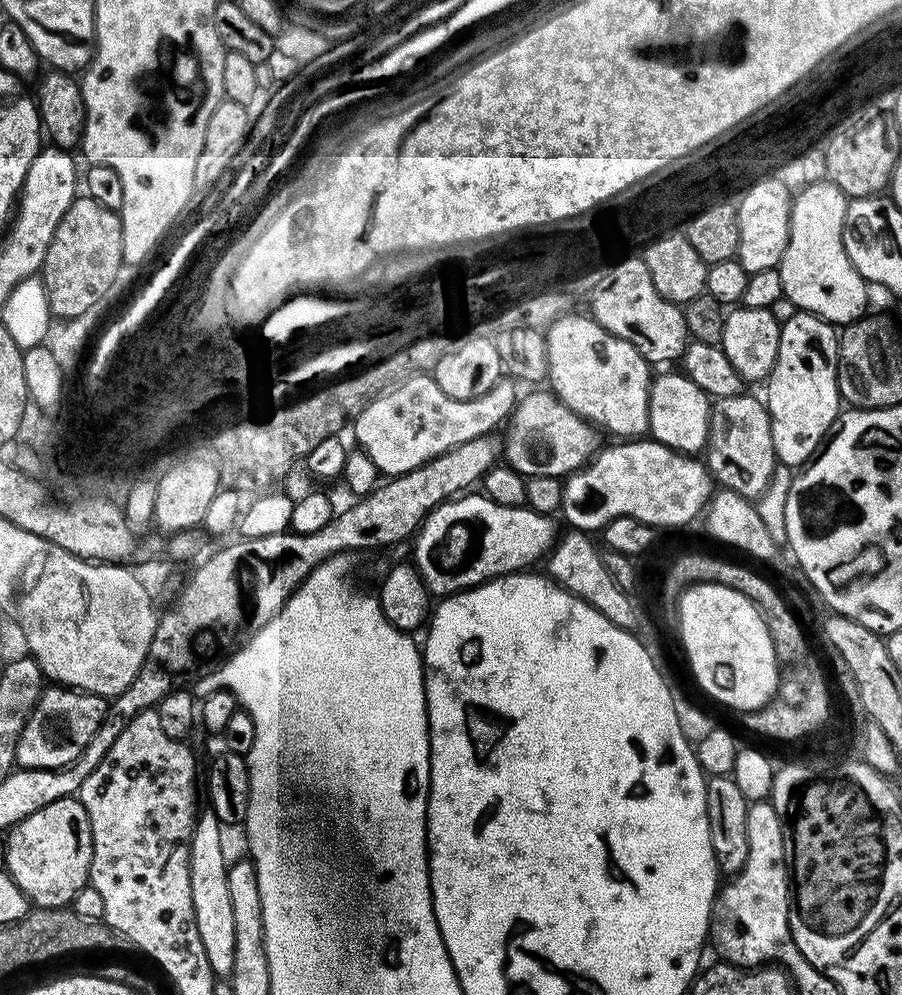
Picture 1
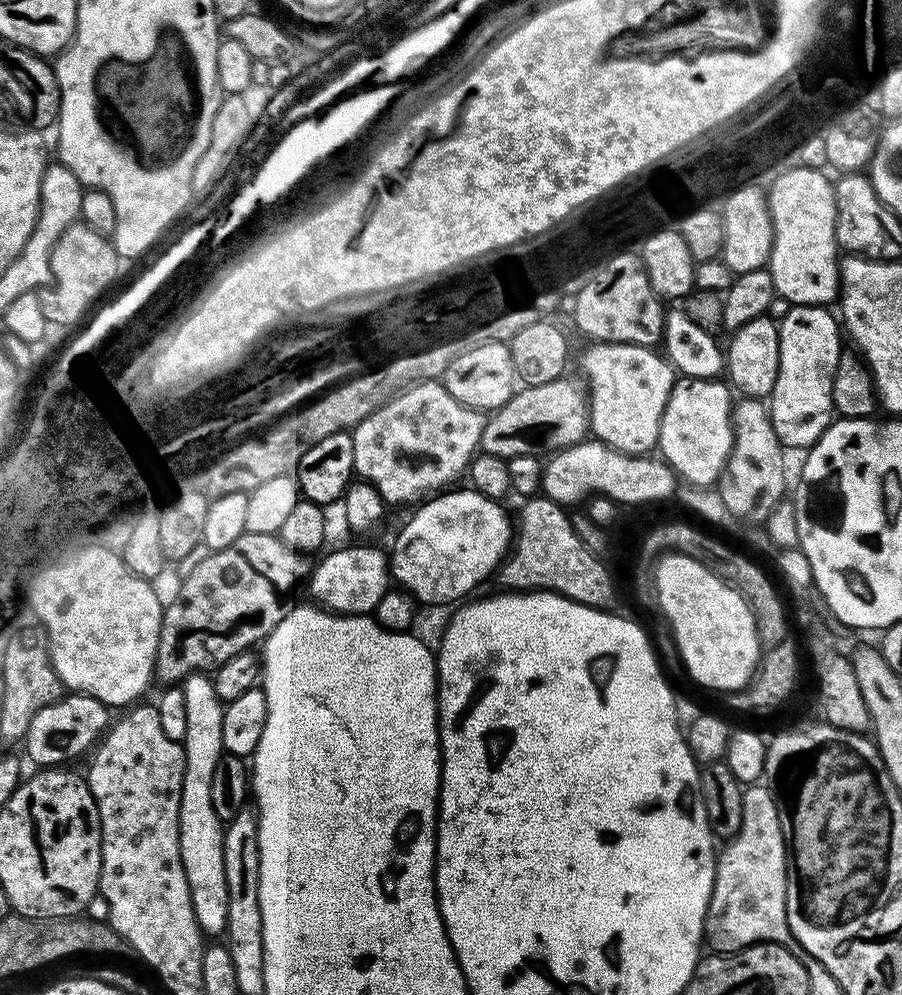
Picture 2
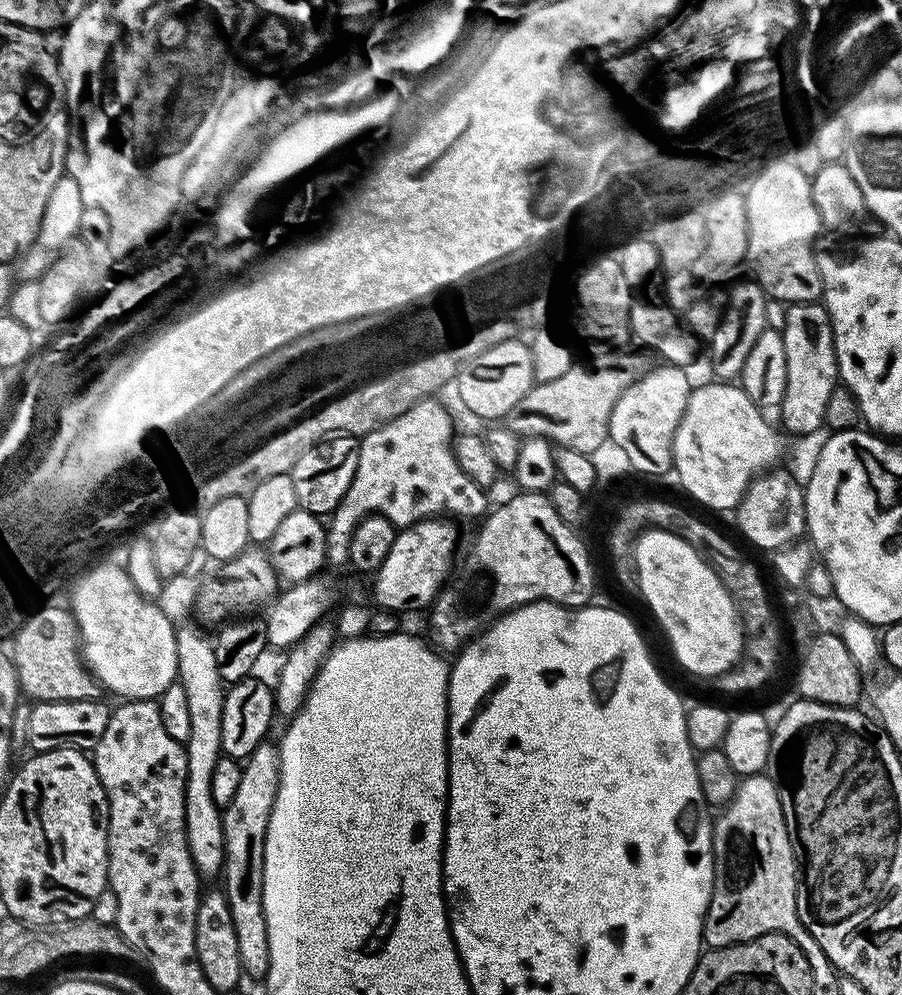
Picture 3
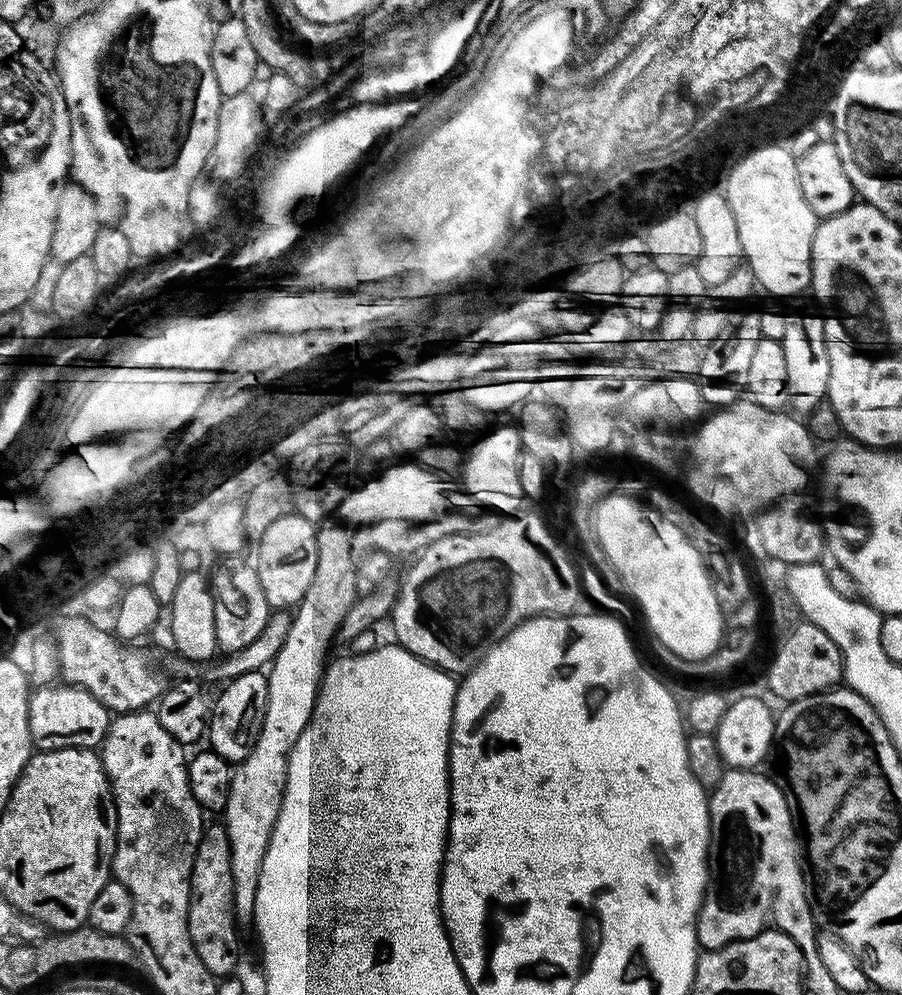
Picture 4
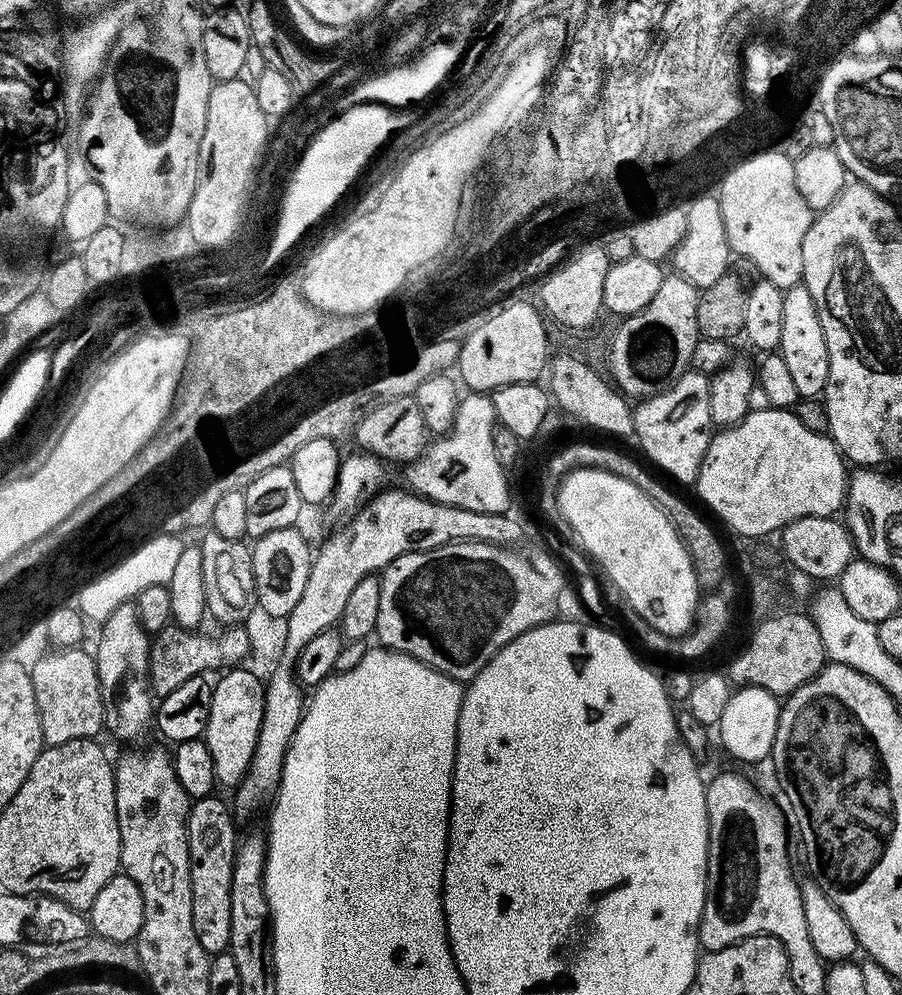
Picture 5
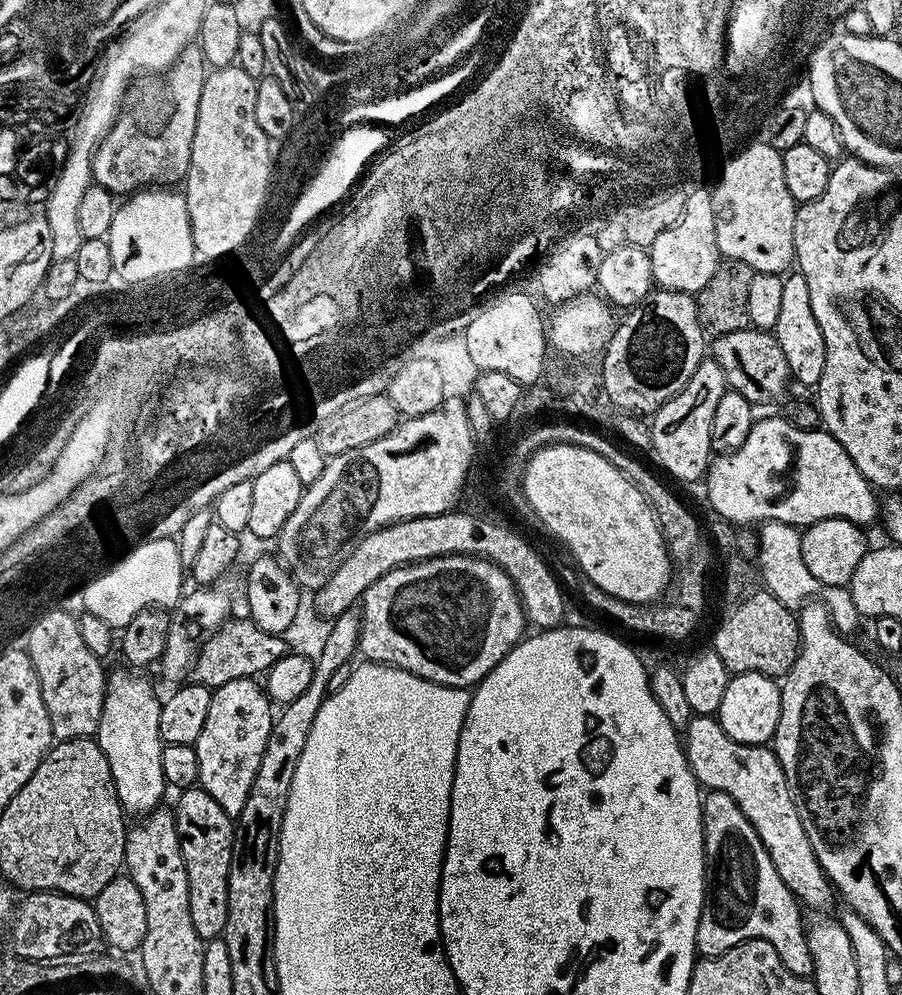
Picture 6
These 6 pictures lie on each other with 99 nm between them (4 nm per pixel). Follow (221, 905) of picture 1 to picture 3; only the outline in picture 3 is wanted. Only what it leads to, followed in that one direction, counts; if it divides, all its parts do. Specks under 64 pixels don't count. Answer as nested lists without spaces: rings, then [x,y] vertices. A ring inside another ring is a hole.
[[[188,626],[179,627],[176,631],[176,649],[179,664],[177,679],[186,692],[190,713],[190,734],[184,742],[187,754],[187,846],[201,877],[217,877],[224,864],[224,825],[221,809],[217,807],[213,794],[210,793],[210,779],[222,754],[221,714],[224,705],[224,683],[220,679],[213,643],[209,639],[206,640]]]

